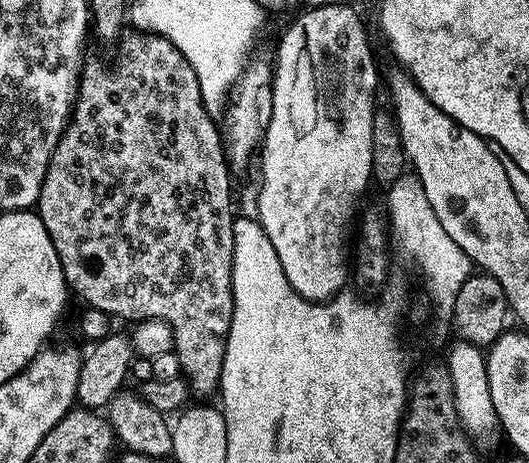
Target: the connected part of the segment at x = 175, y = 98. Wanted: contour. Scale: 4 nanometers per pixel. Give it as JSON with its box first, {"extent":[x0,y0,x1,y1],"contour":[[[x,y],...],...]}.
{"extent":[37,30,236,398],"contour":[[[138,30],[124,35],[118,41],[119,53],[115,56],[111,68],[106,68],[99,60],[88,59],[79,73],[79,93],[75,96],[75,107],[71,110],[71,118],[63,129],[61,138],[51,155],[47,173],[41,186],[41,194],[37,205],[37,214],[49,230],[49,238],[57,250],[57,258],[61,258],[61,270],[65,274],[65,282],[72,293],[75,292],[84,300],[88,308],[103,311],[110,318],[120,316],[123,320],[138,322],[147,319],[160,319],[172,330],[175,339],[174,349],[179,359],[182,375],[185,377],[190,391],[199,398],[215,396],[223,359],[227,335],[233,314],[233,298],[231,297],[231,275],[233,274],[233,222],[236,217],[231,213],[231,175],[232,169],[227,163],[227,153],[223,151],[223,138],[218,123],[205,110],[197,76],[193,68],[164,36],[144,34]]]}

